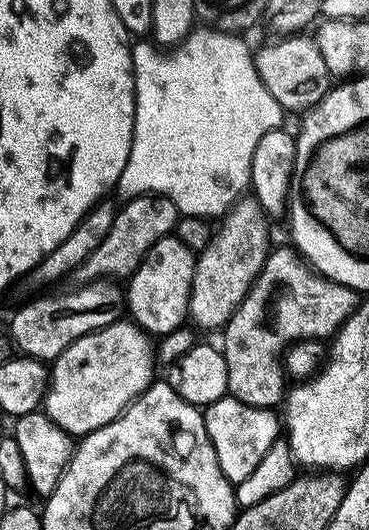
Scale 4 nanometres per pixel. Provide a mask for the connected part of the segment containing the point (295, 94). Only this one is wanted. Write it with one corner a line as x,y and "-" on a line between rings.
285,34
274,44
265,44
255,52
255,65
263,86
275,98
275,102
282,108
300,113
318,104
331,87
331,77
327,70
320,46
316,39
309,34

